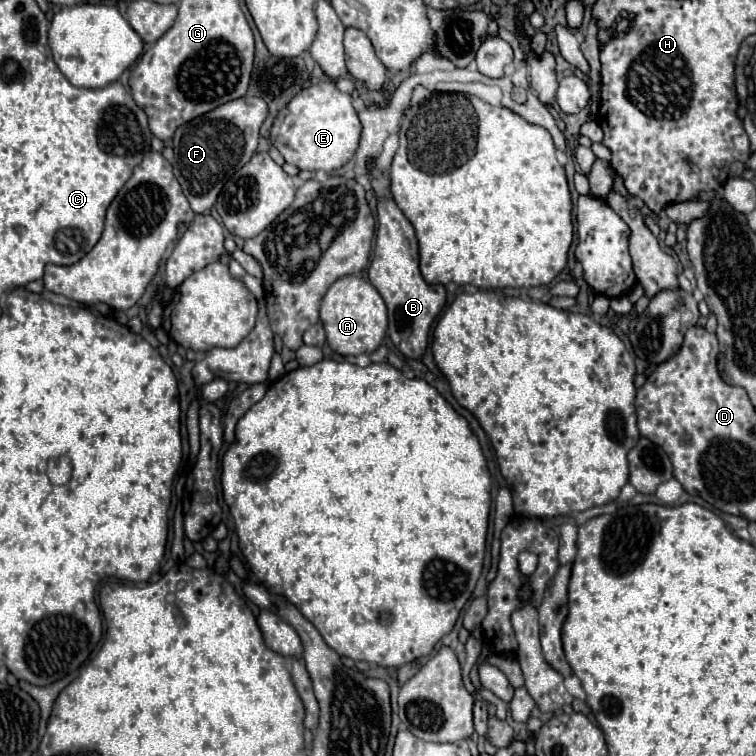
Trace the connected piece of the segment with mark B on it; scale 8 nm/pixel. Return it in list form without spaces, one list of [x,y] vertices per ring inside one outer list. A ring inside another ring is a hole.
[[[379,202],[379,230],[375,240],[375,256],[369,266],[369,280],[383,296],[389,310],[389,336],[395,348],[411,360],[423,358],[433,320],[445,304],[445,286],[427,284],[419,272],[419,248],[411,222],[395,206],[395,202]]]

